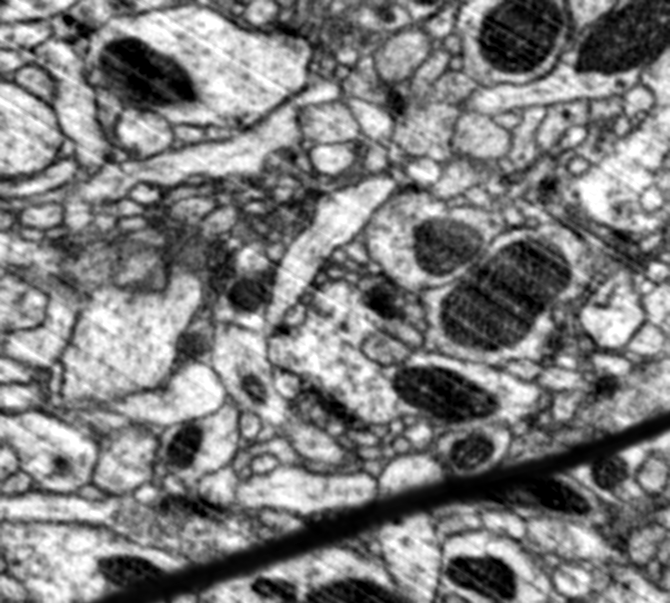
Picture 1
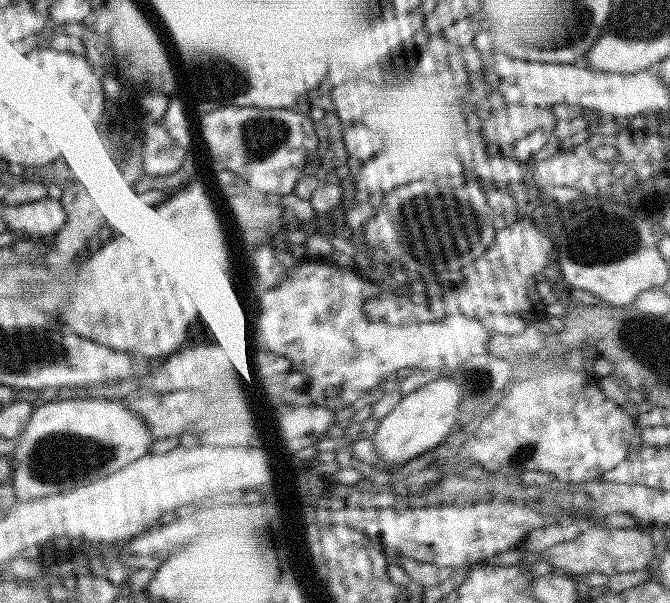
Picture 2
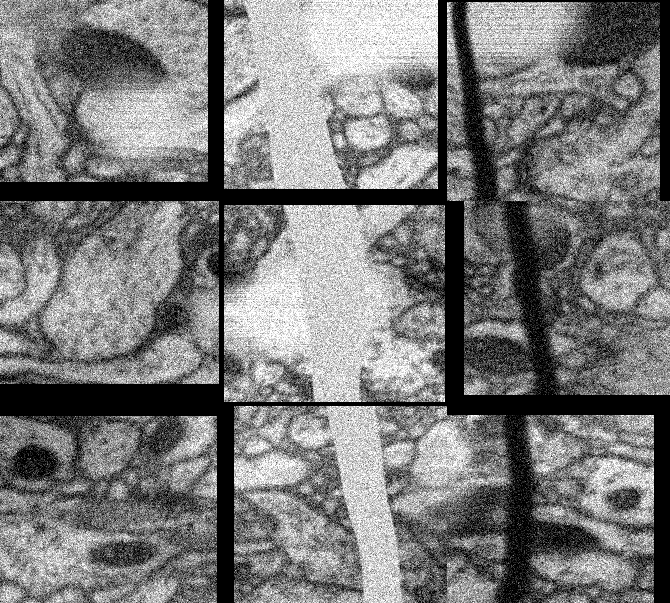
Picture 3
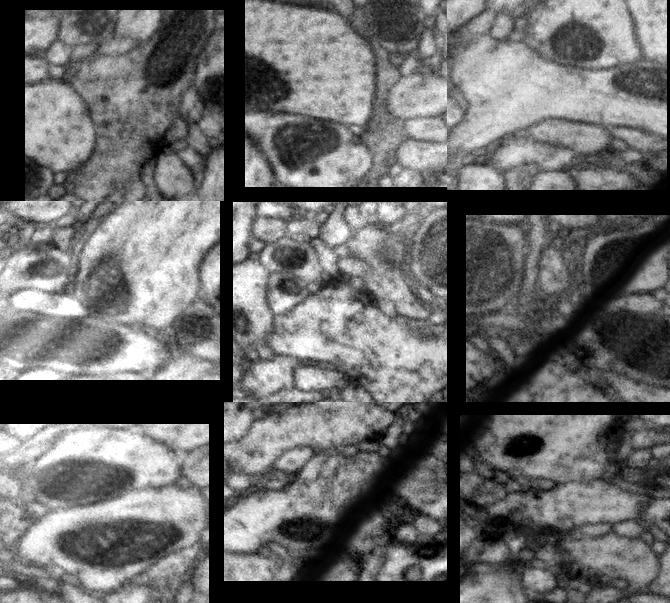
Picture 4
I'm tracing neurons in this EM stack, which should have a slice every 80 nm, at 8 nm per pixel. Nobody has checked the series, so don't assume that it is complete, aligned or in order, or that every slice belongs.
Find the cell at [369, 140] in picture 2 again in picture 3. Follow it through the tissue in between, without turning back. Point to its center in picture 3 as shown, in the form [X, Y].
[365, 135]

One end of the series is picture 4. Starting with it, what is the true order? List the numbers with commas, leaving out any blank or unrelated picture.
4, 2, 3, 1

